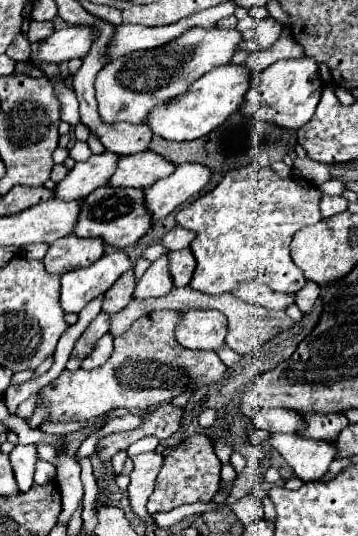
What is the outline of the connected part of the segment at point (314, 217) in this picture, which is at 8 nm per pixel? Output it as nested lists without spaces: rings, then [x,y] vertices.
[[[258,162],[226,172],[216,188],[202,194],[198,200],[184,206],[176,214],[178,224],[196,234],[196,238],[190,244],[190,250],[196,258],[196,270],[190,280],[190,286],[204,294],[224,294],[234,292],[246,280],[258,280],[278,292],[296,294],[298,290],[302,290],[306,278],[290,258],[290,242],[300,228],[322,220],[320,214],[322,196],[324,194],[320,192],[320,188],[314,186],[312,182],[296,176],[280,178],[270,166],[260,166]]]

